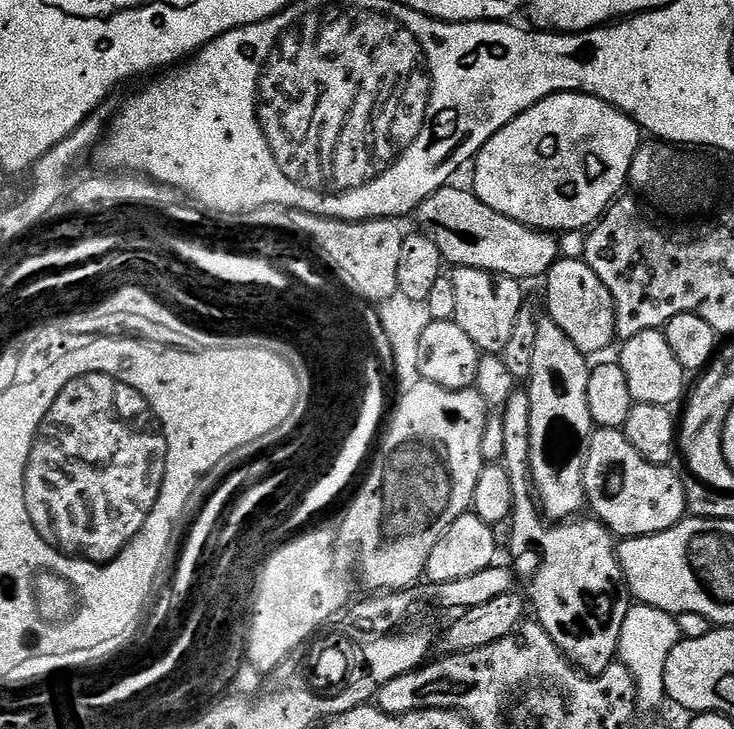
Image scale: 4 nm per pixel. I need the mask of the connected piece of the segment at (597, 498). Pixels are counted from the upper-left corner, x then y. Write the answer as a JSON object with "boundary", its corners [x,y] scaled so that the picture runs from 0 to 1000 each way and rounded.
{"boundary":[[[812,587],[808,591],[804,606],[801,608],[801,621],[796,630],[796,679],[798,682],[800,695],[807,697],[805,706],[811,712],[816,713],[830,730],[834,731],[835,737],[839,738],[854,738],[858,735],[890,735],[896,733],[902,727],[913,727],[925,716],[925,713],[933,712],[935,698],[937,694],[937,684],[932,682],[932,661],[931,657],[924,652],[921,654],[920,641],[906,639],[903,636],[888,636],[875,623],[869,623],[869,617],[864,617],[864,612],[853,601],[853,595],[843,587]]]}

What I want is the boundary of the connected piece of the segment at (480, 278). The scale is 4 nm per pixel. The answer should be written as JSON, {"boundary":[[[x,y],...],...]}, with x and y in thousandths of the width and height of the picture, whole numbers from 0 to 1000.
{"boundary":[[[623,366],[614,374],[619,387],[619,425],[621,444],[640,458],[655,484],[680,486],[689,480],[689,469],[700,453],[706,425],[717,421],[710,385],[699,379],[674,379],[650,368]]]}

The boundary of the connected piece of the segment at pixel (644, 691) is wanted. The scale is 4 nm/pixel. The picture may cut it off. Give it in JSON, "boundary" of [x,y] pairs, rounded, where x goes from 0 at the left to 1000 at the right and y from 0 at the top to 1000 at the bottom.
{"boundary":[[[866,826],[857,833],[853,849],[847,853],[843,870],[841,901],[858,919],[865,933],[868,970],[873,974],[891,974],[906,962],[905,948],[906,908],[918,886],[929,874],[921,846],[913,840],[896,837],[891,831]]]}

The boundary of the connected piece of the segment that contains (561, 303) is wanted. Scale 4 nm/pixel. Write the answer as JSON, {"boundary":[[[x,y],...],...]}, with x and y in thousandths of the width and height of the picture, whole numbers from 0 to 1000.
{"boundary":[[[759,357],[757,364],[744,376],[747,384],[747,428],[745,432],[760,447],[766,447],[766,458],[787,475],[797,486],[823,483],[832,475],[839,460],[839,421],[831,398],[804,370],[794,357]]]}

